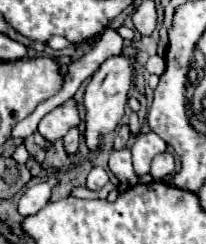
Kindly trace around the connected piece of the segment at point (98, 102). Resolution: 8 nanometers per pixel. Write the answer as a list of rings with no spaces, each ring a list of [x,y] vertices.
[[[120,54],[120,56],[112,56],[108,58],[92,76],[92,80],[86,86],[84,92],[84,106],[86,106],[86,118],[84,118],[84,140],[90,152],[96,152],[98,146],[102,144],[102,140],[118,126],[118,122],[122,120],[124,112],[126,112],[126,100],[128,100],[128,90],[130,84],[134,80],[132,74],[132,62],[128,56]]]

